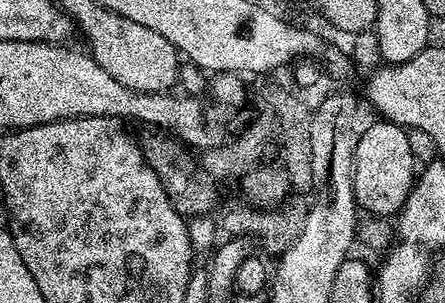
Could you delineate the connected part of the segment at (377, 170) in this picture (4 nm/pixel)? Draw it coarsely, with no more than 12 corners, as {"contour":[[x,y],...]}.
{"contour":[[374,121],[353,161],[353,197],[396,215],[413,191],[406,127]]}

